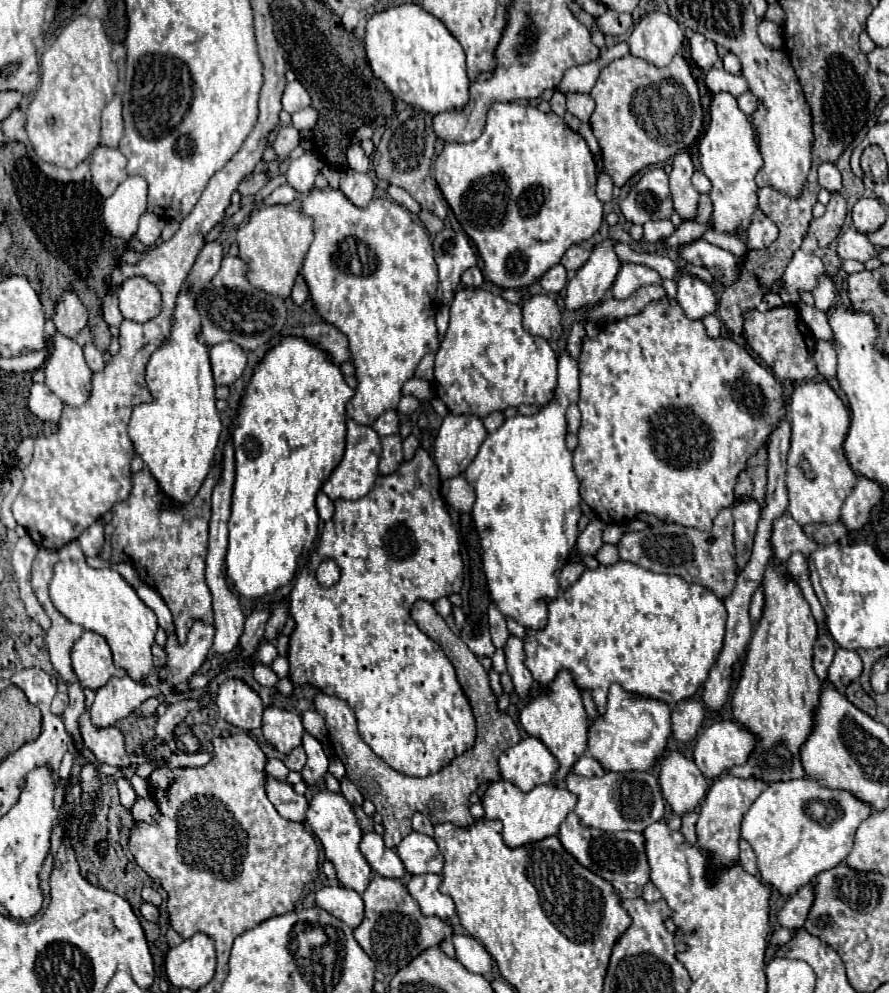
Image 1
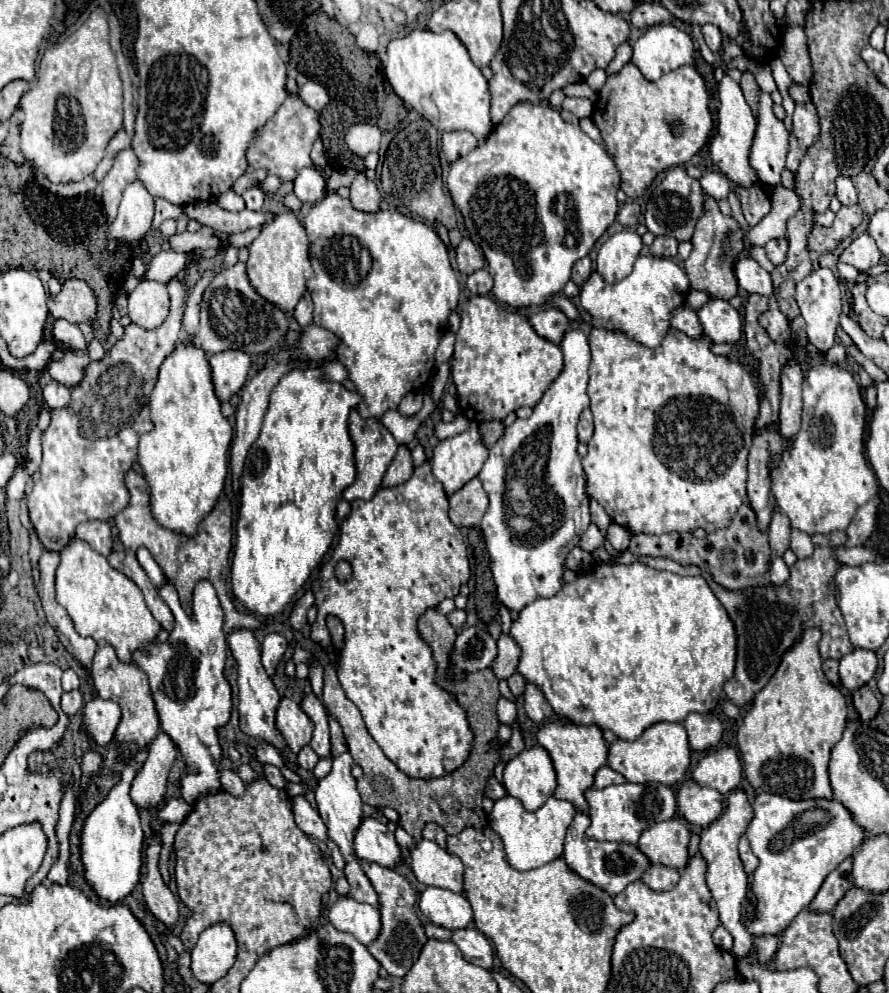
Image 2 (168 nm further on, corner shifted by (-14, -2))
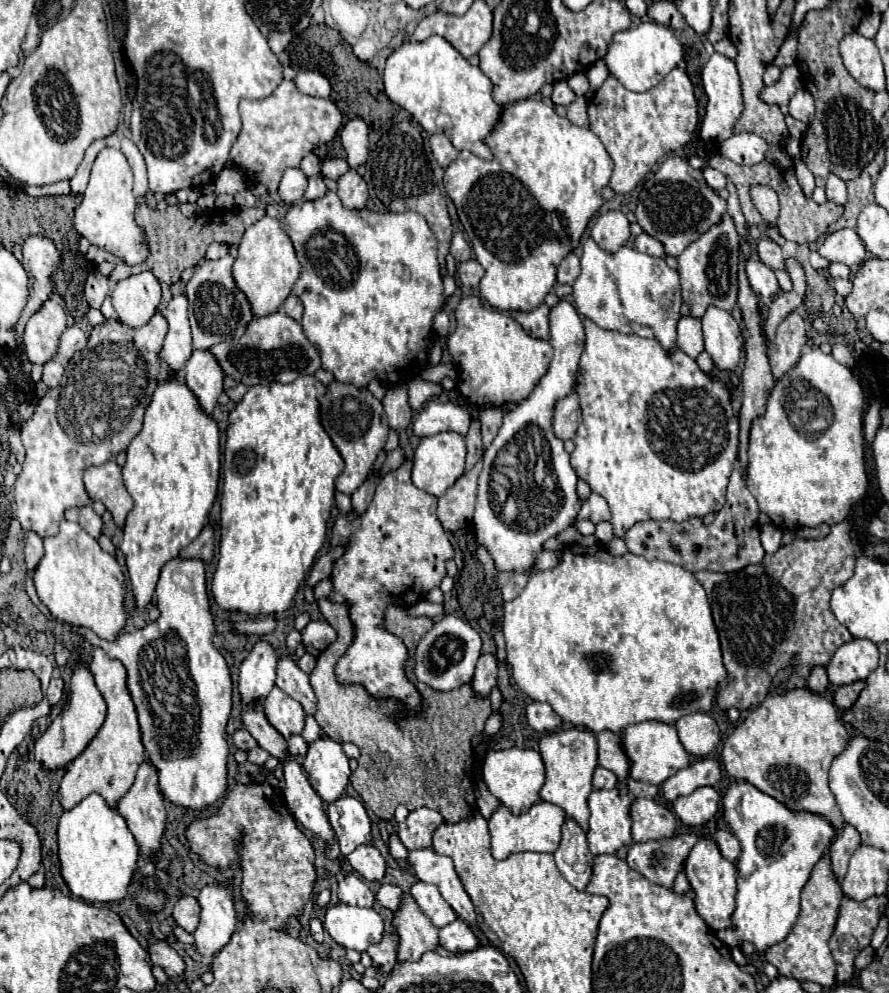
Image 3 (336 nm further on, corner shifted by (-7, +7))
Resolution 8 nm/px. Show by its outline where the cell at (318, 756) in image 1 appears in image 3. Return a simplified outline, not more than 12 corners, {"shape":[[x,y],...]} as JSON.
{"shape":[[279,657],[275,685],[315,713],[309,675],[293,657]]}

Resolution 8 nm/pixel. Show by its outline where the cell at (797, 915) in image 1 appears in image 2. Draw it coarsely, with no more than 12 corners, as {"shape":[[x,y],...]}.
{"shape":[[852,860],[828,874],[810,912],[832,912],[852,886]]}

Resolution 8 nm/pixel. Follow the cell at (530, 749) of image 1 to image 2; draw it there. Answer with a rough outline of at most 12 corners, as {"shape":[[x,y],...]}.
{"shape":[[542,746],[522,750],[504,768],[504,788],[534,812],[556,790]]}

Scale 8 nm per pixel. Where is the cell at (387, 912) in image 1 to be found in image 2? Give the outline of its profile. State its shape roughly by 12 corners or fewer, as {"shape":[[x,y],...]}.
{"shape":[[362,862],[378,892],[380,936],[370,954],[404,976],[428,936],[418,896],[398,872]]}

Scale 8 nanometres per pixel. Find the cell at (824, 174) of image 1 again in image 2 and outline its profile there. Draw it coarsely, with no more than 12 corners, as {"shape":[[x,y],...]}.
{"shape":[[848,176],[836,178],[836,198],[856,204],[856,188]]}

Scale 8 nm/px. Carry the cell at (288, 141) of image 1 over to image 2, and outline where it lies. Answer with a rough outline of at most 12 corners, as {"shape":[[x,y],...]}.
{"shape":[[298,96],[248,148],[256,170],[294,180],[312,166],[318,114]]}

